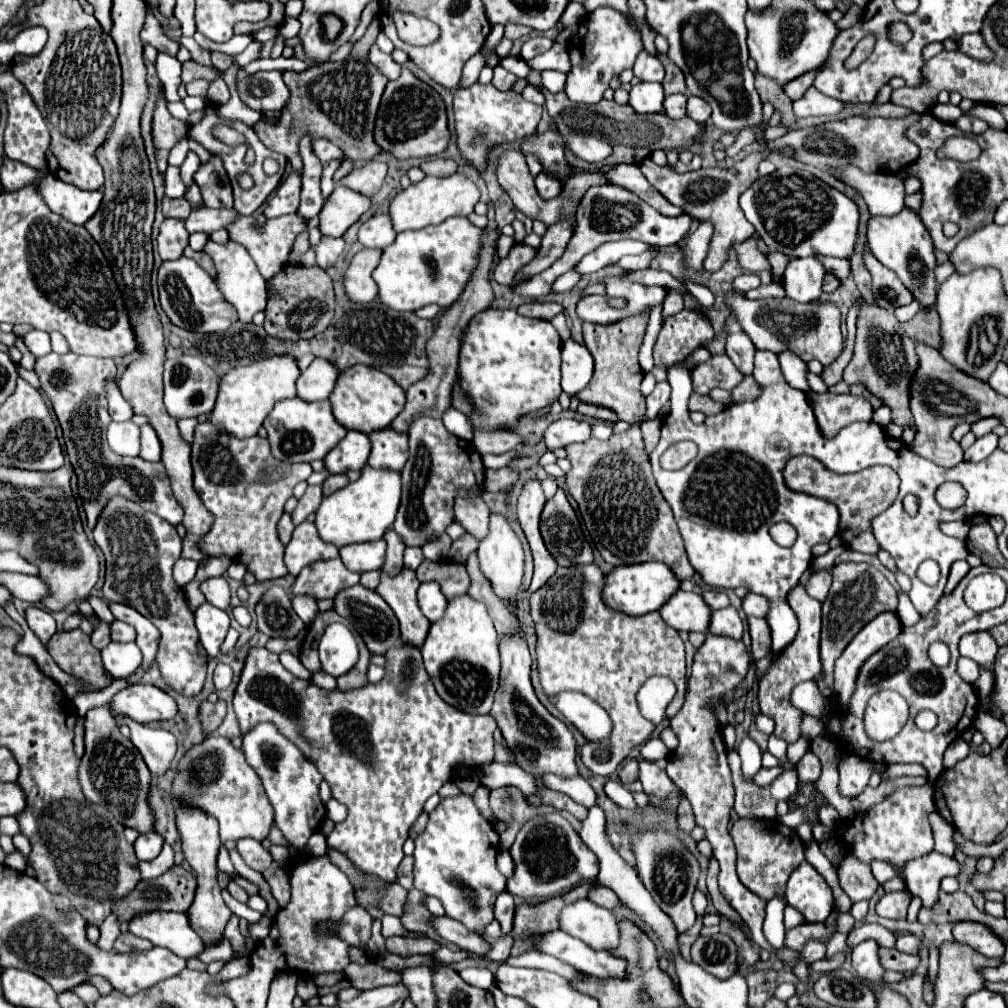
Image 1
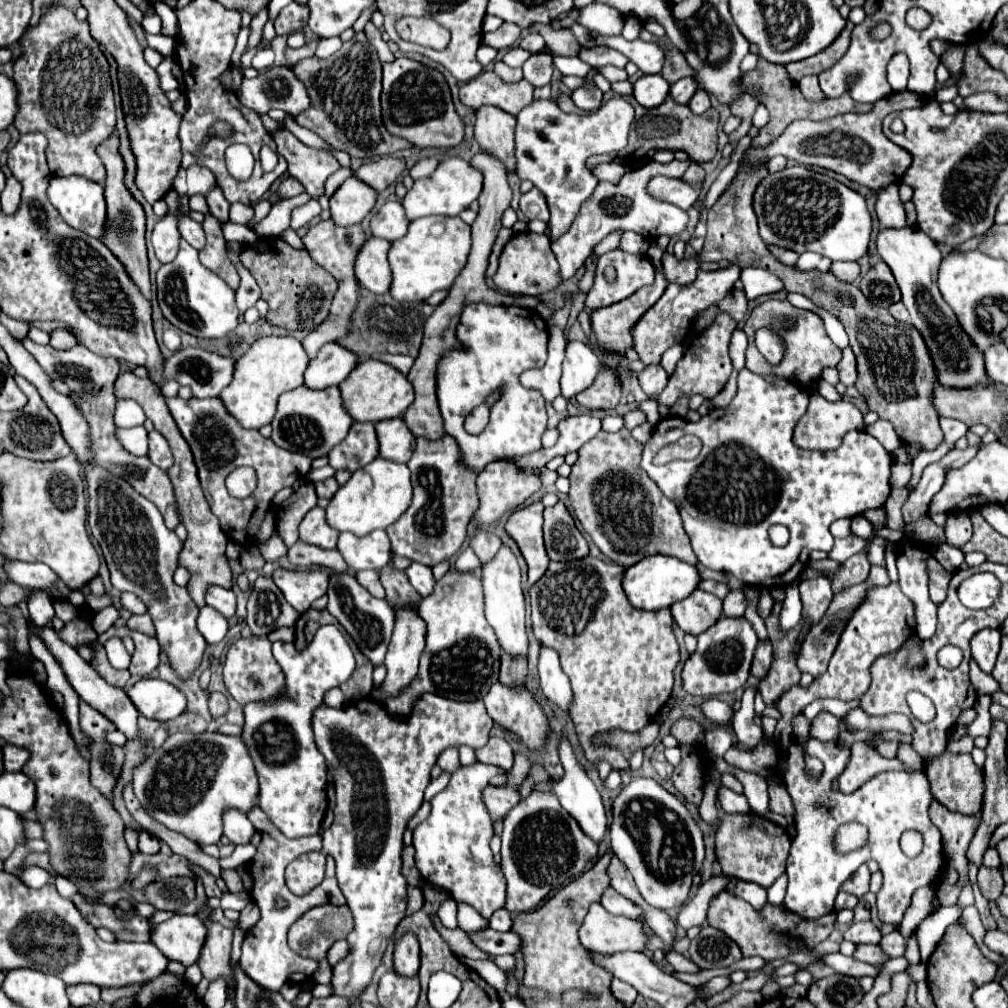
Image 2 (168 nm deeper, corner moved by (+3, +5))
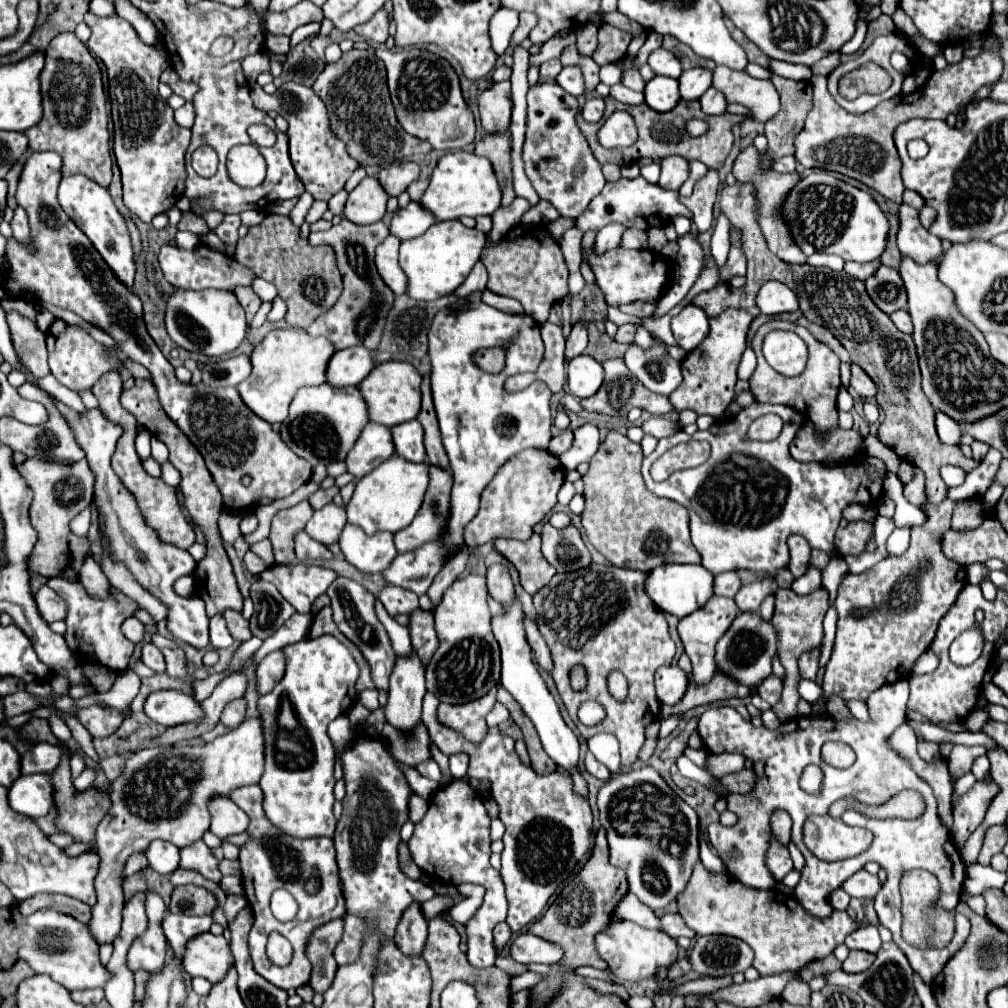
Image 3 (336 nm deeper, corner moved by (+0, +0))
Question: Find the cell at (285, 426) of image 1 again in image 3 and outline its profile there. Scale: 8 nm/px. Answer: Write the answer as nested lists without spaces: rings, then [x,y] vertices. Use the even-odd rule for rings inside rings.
[[[324,383],[318,387],[302,387],[296,393],[290,403],[290,415],[280,427],[280,437],[310,465],[328,465],[334,461],[344,461],[368,421],[368,405],[358,387],[340,389]]]

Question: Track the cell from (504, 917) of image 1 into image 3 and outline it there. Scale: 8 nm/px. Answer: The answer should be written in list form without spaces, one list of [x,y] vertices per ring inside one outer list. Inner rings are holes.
[[[498,923],[498,925],[494,927],[494,949],[496,949],[496,951],[504,949],[510,939],[512,939],[512,931],[508,929],[508,925],[506,925],[506,923]]]

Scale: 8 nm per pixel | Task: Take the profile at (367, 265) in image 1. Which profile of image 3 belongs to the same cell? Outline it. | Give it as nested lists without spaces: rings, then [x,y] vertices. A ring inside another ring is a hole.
[[[392,235],[386,237],[376,247],[376,267],[378,267],[378,273],[382,275],[382,279],[386,281],[386,285],[396,295],[402,295],[402,293],[406,293],[408,277],[404,275],[404,271],[398,265],[398,247],[400,247],[398,237],[392,237]]]

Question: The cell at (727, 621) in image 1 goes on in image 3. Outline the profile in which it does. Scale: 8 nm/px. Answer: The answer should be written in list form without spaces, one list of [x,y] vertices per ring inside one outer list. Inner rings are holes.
[[[762,577],[750,585],[742,585],[734,601],[740,611],[758,611],[764,597],[774,595],[776,589],[778,589],[778,583],[774,581],[774,577]]]

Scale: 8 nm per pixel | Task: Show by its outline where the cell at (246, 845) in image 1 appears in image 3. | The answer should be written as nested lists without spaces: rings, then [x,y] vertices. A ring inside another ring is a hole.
[[[212,797],[212,801],[208,801],[208,811],[212,817],[210,831],[220,839],[242,833],[248,827],[246,813],[230,797]]]

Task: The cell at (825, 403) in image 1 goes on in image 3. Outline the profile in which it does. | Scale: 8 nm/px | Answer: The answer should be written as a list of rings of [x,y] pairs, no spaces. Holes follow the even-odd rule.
[[[808,421],[794,437],[790,453],[796,461],[848,461],[860,453],[862,437],[850,429],[834,429],[824,439],[818,439],[814,425]]]

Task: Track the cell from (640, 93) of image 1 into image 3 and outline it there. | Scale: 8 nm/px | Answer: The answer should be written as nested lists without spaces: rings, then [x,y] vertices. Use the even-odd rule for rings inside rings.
[[[654,77],[652,81],[646,83],[644,89],[646,95],[646,103],[658,111],[672,111],[676,107],[676,103],[680,101],[680,91],[678,91],[678,81],[672,77]]]

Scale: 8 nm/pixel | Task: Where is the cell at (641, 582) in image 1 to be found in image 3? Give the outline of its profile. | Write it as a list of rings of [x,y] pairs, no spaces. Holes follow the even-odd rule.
[[[662,565],[650,571],[646,579],[646,593],[652,597],[652,601],[662,611],[676,615],[678,619],[704,607],[706,601],[714,595],[712,589],[714,589],[714,575],[708,569],[704,569],[704,565]]]

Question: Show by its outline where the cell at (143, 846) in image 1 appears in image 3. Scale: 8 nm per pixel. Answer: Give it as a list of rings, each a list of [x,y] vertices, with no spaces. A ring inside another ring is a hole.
[[[152,841],[146,849],[146,859],[150,867],[162,875],[170,875],[180,865],[180,849],[168,841]]]

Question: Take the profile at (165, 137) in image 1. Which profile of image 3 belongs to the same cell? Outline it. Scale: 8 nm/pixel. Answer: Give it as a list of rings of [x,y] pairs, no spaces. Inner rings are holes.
[[[118,15],[108,19],[84,19],[92,35],[88,49],[102,59],[108,73],[108,93],[112,101],[114,121],[114,155],[122,173],[124,205],[144,223],[154,215],[166,213],[184,195],[186,181],[186,151],[190,129],[174,121],[174,111],[158,95],[158,81],[166,67],[170,67],[168,53],[144,45],[134,27]]]

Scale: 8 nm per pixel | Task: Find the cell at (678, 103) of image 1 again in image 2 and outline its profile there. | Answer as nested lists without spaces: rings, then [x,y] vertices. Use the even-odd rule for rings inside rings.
[[[687,76],[687,78],[681,78],[681,80],[677,80],[675,84],[671,84],[669,96],[671,96],[677,104],[687,104],[695,92],[697,92],[697,86],[695,86],[693,78]]]

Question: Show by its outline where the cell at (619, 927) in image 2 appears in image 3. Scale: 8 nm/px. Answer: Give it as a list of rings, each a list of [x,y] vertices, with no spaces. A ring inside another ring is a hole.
[[[632,921],[610,923],[602,933],[596,935],[596,949],[608,963],[614,977],[628,983],[638,983],[640,979],[654,977],[660,967],[670,969],[678,959],[678,945],[672,937],[660,931],[648,931]]]

